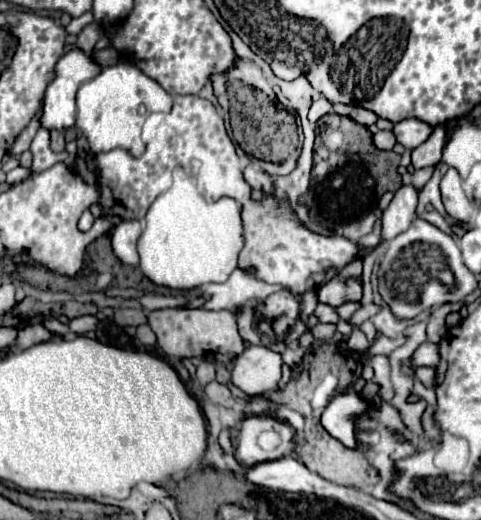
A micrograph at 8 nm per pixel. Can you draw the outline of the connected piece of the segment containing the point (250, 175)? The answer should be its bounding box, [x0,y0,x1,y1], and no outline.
[243,160,273,194]

